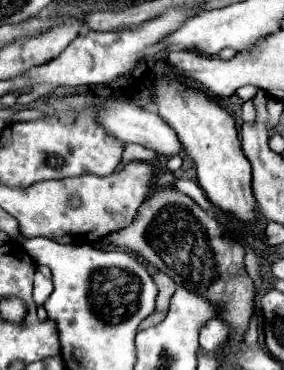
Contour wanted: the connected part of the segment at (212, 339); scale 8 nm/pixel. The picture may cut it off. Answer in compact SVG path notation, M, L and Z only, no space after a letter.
M222 319L208 321L200 331L200 347L208 353L216 353L232 335L232 329Z

